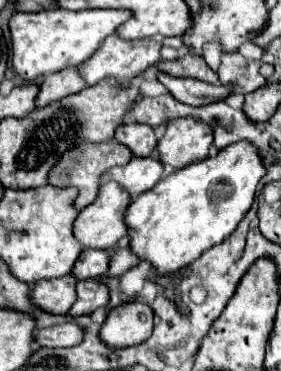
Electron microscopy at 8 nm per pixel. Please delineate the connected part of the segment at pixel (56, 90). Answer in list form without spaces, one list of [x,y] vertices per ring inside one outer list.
[[[64,68],[60,72],[48,74],[44,76],[44,80],[40,82],[40,94],[36,98],[38,108],[44,108],[46,104],[60,100],[68,94],[76,94],[84,88],[84,80],[80,80],[80,68]]]

